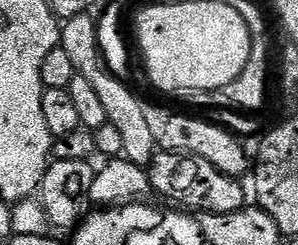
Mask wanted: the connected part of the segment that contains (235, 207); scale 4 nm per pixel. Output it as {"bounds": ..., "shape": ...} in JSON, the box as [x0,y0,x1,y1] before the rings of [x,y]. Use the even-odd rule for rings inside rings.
{"bounds":[147,151,247,215],"shape":[[[158,151],[153,161],[148,164],[147,171],[150,186],[154,193],[174,200],[174,205],[188,210],[190,213],[210,212],[215,215],[231,214],[239,211],[247,204],[245,188],[236,176],[223,174],[223,170],[215,170],[207,158],[187,156],[184,152]]]}

